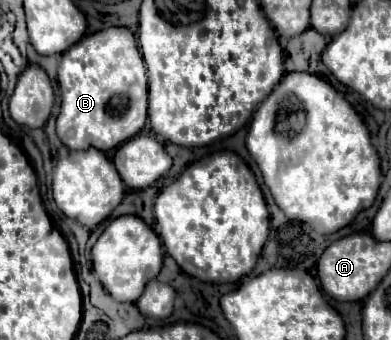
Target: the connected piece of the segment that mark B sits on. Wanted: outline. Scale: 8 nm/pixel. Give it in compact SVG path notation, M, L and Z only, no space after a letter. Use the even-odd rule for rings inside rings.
M113 26L83 36L75 46L63 52L57 80L61 90L57 136L69 150L87 150L93 146L107 152L135 136L145 126L148 79L143 56L131 30Z

